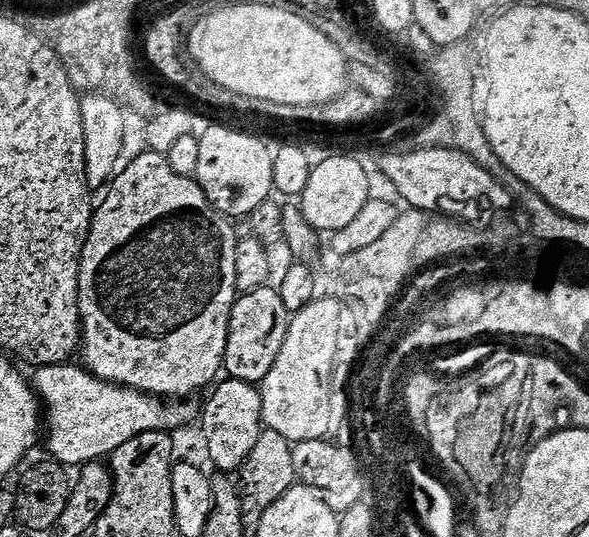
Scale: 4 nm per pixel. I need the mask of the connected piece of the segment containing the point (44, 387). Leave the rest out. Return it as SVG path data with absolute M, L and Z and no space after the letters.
M67 362L44 365L32 376L32 387L44 409L44 440L50 443L49 455L59 464L83 466L105 461L114 451L145 431L173 433L178 428L193 425L199 419L200 408L194 402L149 396L118 384L109 384L93 376L85 367Z

